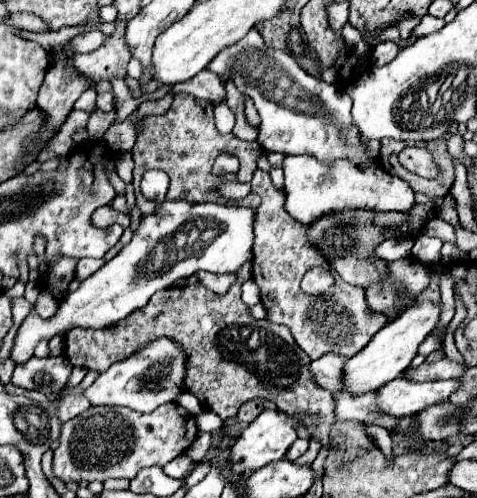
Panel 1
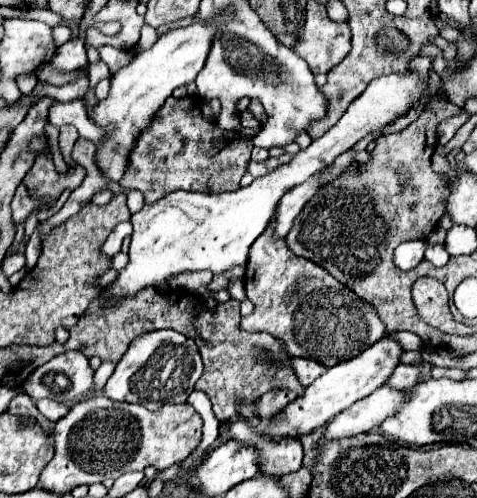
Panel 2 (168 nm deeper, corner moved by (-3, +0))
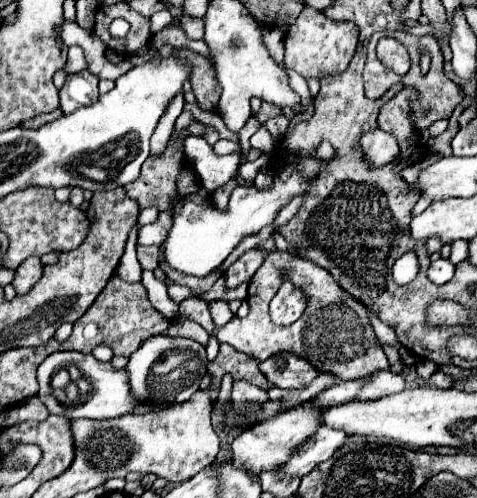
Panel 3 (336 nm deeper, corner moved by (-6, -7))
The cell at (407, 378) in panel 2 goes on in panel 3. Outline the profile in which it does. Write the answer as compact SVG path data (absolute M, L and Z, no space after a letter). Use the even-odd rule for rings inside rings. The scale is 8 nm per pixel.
M377 372L375 376L371 376L371 380L363 382L363 388L357 392L355 400L379 400L383 396L391 396L397 394L405 388L405 380L401 378L401 374L395 372Z

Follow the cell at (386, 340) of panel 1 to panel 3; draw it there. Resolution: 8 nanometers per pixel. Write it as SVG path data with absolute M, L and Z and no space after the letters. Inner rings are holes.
M349 380L349 382L339 382L327 390L323 390L315 400L309 400L303 406L291 408L291 412L283 412L283 416L273 416L273 420L265 420L263 424L255 424L255 428L245 428L231 444L231 464L239 470L247 470L253 474L261 474L265 470L273 470L277 466L283 466L291 454L295 454L295 448L307 440L307 436L313 436L319 428L319 414L323 408L329 408L331 404L345 404L355 398L355 392L361 388L363 380Z

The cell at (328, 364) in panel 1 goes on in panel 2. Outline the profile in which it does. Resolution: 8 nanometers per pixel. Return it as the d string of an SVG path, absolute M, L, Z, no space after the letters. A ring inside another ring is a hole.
M292 359L292 367L296 369L296 375L300 379L300 383L304 387L308 387L314 379L318 379L322 373L328 371L326 365L318 363L318 361L312 361L312 359Z

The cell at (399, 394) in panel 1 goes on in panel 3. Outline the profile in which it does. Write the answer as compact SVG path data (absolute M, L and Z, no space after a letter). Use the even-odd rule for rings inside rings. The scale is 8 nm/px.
M321 426L311 438L307 438L305 444L299 446L293 458L281 466L281 478L301 478L309 474L317 464L329 460L335 454L335 450L343 446L345 438L345 432Z

